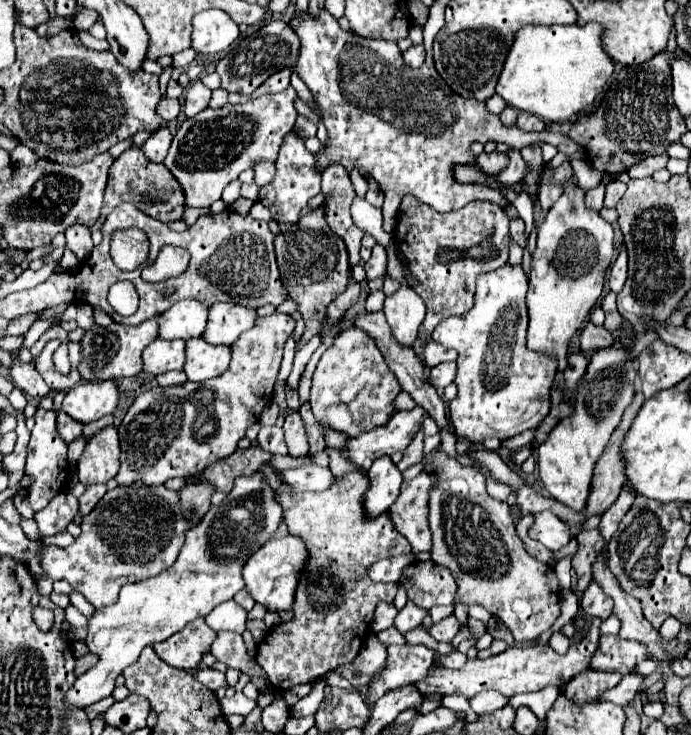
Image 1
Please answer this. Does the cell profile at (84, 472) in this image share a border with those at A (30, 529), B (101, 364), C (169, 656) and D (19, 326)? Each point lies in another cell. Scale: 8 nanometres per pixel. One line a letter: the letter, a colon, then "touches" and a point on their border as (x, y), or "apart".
A: apart
B: apart
C: apart
D: apart

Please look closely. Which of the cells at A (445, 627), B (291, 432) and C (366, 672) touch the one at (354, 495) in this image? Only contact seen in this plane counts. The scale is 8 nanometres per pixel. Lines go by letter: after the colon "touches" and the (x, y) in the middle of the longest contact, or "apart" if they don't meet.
A: apart
B: apart
C: touches (357, 655)

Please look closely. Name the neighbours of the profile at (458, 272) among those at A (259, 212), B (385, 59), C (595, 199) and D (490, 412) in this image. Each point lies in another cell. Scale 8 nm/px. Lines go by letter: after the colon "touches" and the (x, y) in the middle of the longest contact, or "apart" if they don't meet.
A: apart
B: touches (436, 209)
C: apart
D: touches (474, 297)

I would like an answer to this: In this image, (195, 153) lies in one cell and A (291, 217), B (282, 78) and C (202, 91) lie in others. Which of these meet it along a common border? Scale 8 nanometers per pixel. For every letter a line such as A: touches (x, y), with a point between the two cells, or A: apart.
A: touches (281, 143)
B: touches (271, 93)
C: touches (197, 113)

